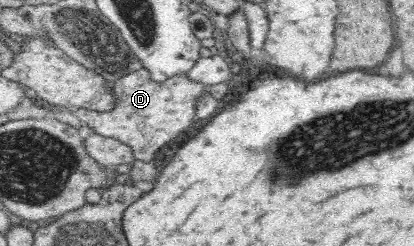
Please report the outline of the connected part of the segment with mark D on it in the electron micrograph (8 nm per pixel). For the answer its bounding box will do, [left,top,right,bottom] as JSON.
[69,68,209,162]

